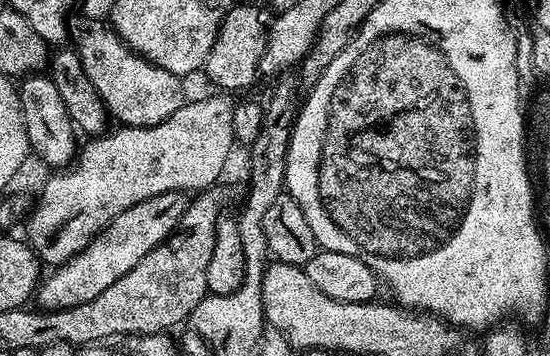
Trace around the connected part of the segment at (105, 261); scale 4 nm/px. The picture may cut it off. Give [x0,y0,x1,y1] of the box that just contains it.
[36,191,188,311]

